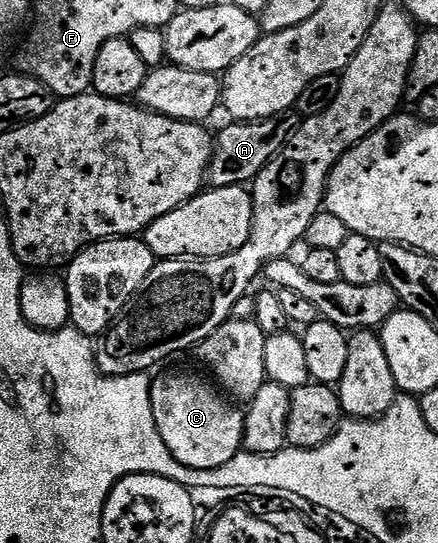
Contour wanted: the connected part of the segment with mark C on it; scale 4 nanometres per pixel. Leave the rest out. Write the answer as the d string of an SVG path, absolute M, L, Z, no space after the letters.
M163 374L157 377L151 383L151 403L153 404L153 420L157 424L157 432L161 432L161 440L165 440L165 448L169 448L169 452L176 456L187 456L183 454L203 454L202 469L216 470L225 464L229 464L229 460L233 460L233 456L237 456L243 450L243 433L245 432L245 424L243 423L245 414L242 409L234 401L228 400L206 377L198 378L195 374Z

